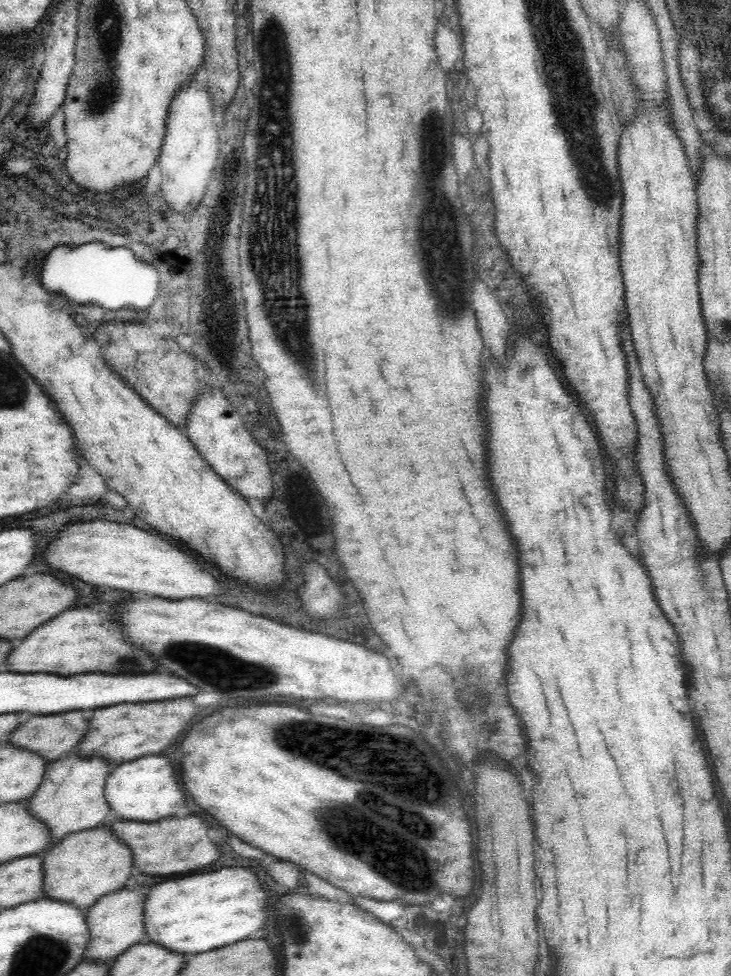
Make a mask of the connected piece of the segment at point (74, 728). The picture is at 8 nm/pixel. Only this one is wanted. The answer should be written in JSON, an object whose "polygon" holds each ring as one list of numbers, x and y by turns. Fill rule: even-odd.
{"polygon":[[70,710,62,714,26,716,21,726,8,738,16,747,40,753,44,759,53,761,66,753,71,753,84,740,84,734,90,728,90,720,80,710]]}

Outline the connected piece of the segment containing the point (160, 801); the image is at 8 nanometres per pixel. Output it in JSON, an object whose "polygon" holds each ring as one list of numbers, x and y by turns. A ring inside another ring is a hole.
{"polygon":[[150,754,115,765,106,778,104,795,110,803,112,818,126,821,152,822,174,816,186,806,186,792,180,784,174,762,164,754]]}

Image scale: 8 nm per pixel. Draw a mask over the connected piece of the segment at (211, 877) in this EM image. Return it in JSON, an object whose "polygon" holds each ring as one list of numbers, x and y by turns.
{"polygon":[[226,866,206,874,166,880,147,888,146,894,146,940,187,956,250,938,266,926,274,900,258,874,244,866]]}

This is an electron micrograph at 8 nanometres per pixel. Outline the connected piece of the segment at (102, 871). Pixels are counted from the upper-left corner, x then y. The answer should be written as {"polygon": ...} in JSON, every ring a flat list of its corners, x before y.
{"polygon":[[109,823,66,835,39,855,44,867,46,894,64,902,72,902,83,911,105,894,126,887,126,880,135,867,132,849,112,831]]}

